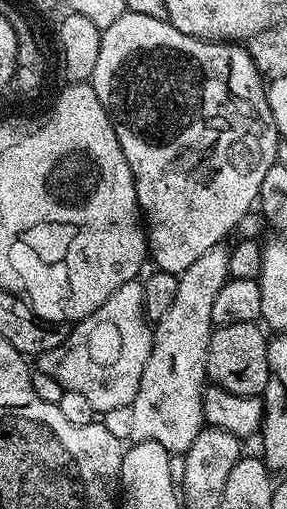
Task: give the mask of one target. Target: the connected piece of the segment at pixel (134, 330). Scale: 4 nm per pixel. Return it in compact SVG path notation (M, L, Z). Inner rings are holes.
M135 281L120 285L96 313L78 320L66 332L66 339L56 349L48 349L37 356L37 370L48 373L55 381L60 381L63 391L81 393L96 413L105 413L112 409L131 407L136 393L140 389L140 377L144 377L144 365L148 365L148 353L152 353L154 333L151 320L146 317L144 309L144 289L142 283Z

